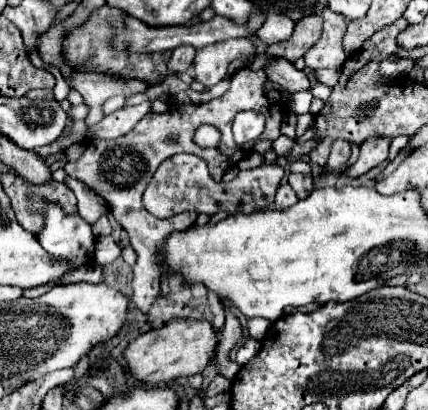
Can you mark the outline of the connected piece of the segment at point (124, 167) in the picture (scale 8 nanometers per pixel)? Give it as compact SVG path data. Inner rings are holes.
M242 68L232 76L230 90L224 96L214 98L204 104L176 104L176 106L170 106L170 110L164 114L146 114L128 134L120 136L118 140L104 140L104 138L88 140L84 154L76 162L68 162L64 166L64 170L70 178L84 182L92 192L96 192L106 202L106 206L112 210L112 216L116 218L116 222L128 232L132 248L136 246L138 260L134 264L132 302L136 304L136 308L140 312L148 314L150 306L160 296L162 266L158 266L160 264L158 262L158 246L172 232L190 228L198 217L196 212L183 212L178 216L172 216L170 220L158 220L150 212L146 212L142 206L142 194L144 194L146 186L150 184L152 174L156 172L160 162L164 162L166 158L170 158L178 152L192 152L192 154L200 156L202 160L206 160L206 164L210 168L210 176L216 182L220 182L224 172L232 166L232 162L236 164L238 160L244 158L246 148L236 146L236 142L232 138L232 120L234 120L234 114L240 110L262 112L266 116L266 130L264 130L262 138L276 140L280 136L280 124L282 124L286 106L282 106L282 104L272 106L270 100L264 96L264 84L266 84L264 70L252 72L248 68ZM202 124L210 124L220 130L222 138L216 148L202 150L200 146L194 144L194 132ZM216 152L218 152L218 156L216 156ZM218 166L222 166L222 168L218 168Z

